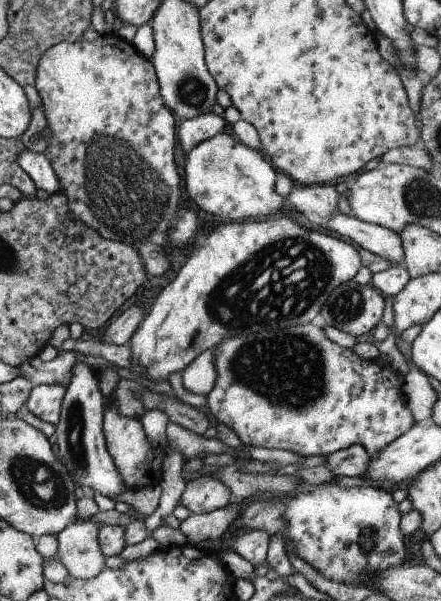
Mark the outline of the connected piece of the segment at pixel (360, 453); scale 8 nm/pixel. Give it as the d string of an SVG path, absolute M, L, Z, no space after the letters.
M353 445L327 455L323 465L338 476L362 476L369 462L367 451L359 445Z

